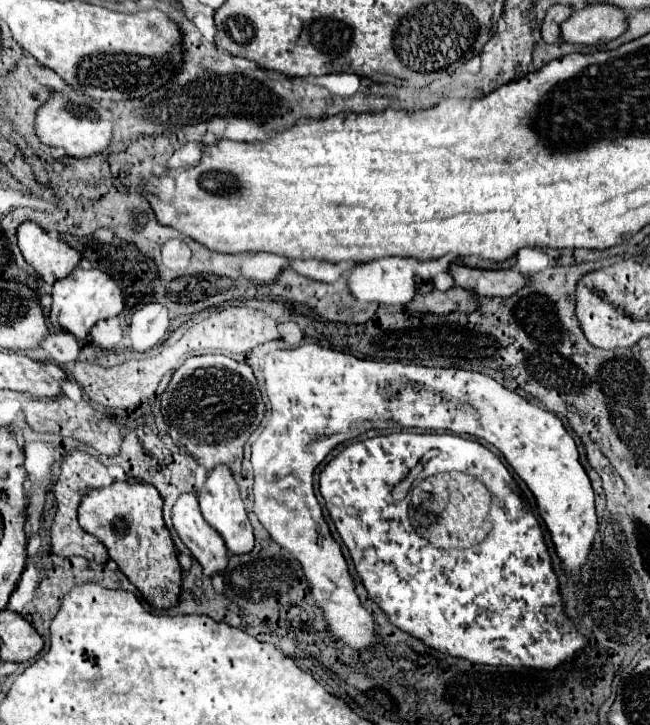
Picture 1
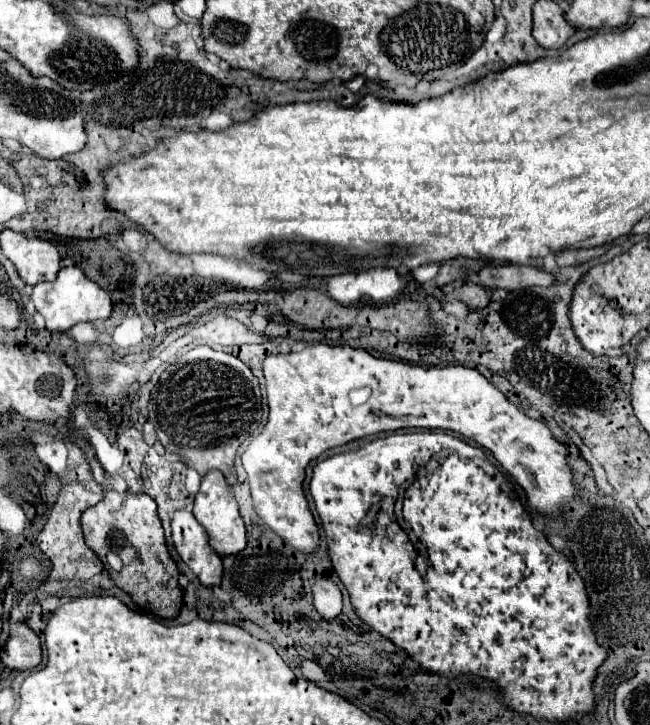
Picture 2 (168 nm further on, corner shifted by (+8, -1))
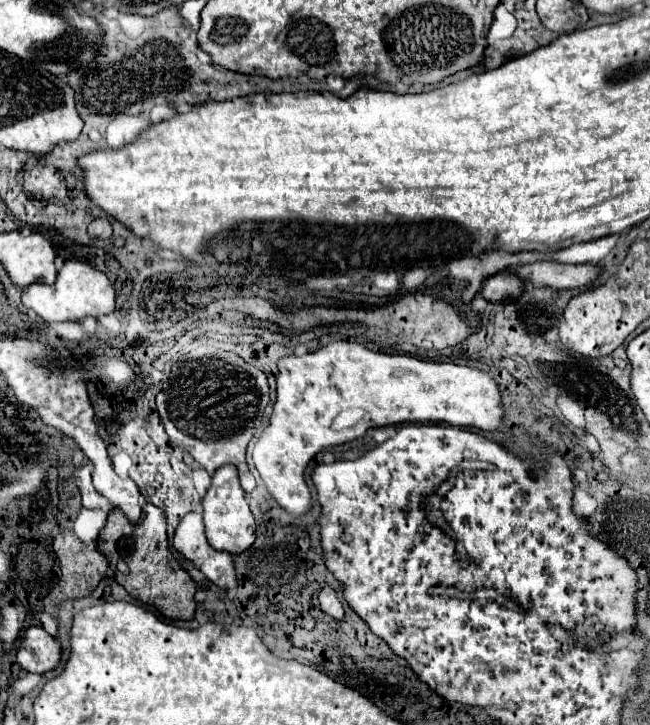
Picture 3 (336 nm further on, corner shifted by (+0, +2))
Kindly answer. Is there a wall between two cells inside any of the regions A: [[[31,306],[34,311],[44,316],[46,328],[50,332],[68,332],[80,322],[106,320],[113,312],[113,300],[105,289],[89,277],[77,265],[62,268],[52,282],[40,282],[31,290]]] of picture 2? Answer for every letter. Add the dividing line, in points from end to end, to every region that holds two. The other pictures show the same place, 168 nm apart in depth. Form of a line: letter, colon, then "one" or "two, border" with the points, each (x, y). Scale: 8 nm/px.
A: one

